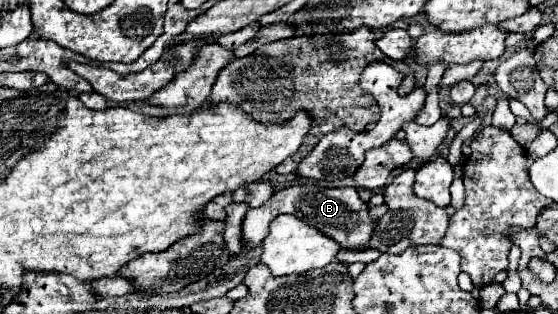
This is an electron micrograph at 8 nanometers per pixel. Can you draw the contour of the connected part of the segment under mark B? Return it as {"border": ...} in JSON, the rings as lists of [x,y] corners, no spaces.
{"border":[[[303,184],[275,192],[263,206],[247,210],[241,226],[241,238],[245,240],[245,244],[249,248],[259,246],[269,234],[269,222],[279,214],[293,214],[303,222],[309,222],[309,226],[315,226],[325,236],[339,242],[341,248],[349,250],[355,250],[357,246],[361,246],[361,242],[369,240],[369,234],[373,234],[373,218],[369,216],[367,204],[359,198],[355,188],[321,188]]]}

